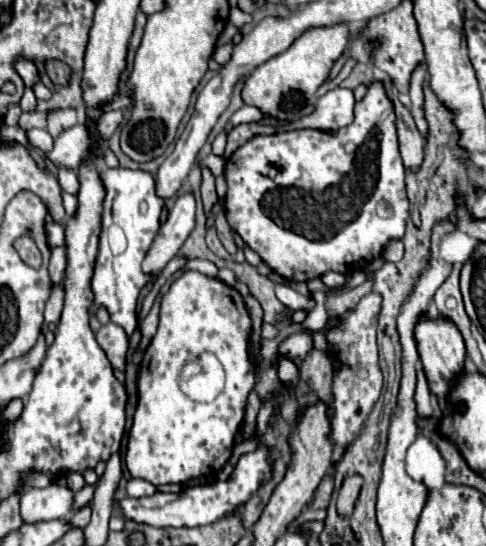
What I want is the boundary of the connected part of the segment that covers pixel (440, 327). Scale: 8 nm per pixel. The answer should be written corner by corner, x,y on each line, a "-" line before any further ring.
422,315
418,319
418,323
416,323
414,339
416,339
420,361
424,365
424,371
426,371
426,377
428,377
428,383
430,383
432,391
440,399
448,397
448,389
452,385
452,377
456,377
456,373
460,373
460,369
464,367
466,349
464,349
464,341
460,337
460,331
456,329
456,325
454,325
454,321
450,317
432,319
428,315

